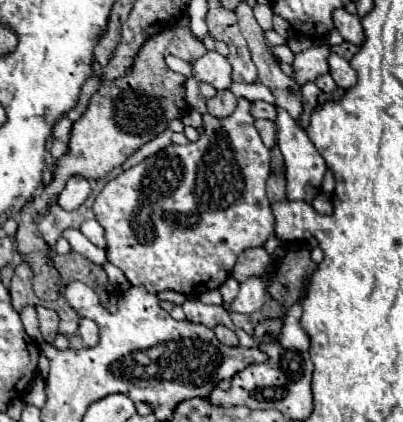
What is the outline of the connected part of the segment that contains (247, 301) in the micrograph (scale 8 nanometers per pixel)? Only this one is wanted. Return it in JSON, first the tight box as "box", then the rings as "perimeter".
{"box":[230,277,266,315],"perimeter":[[[250,277],[246,283],[240,285],[240,293],[232,301],[230,311],[250,315],[254,311],[260,311],[260,307],[264,305],[264,299],[266,299],[266,285],[264,285],[264,281],[258,279],[258,277]]]}

